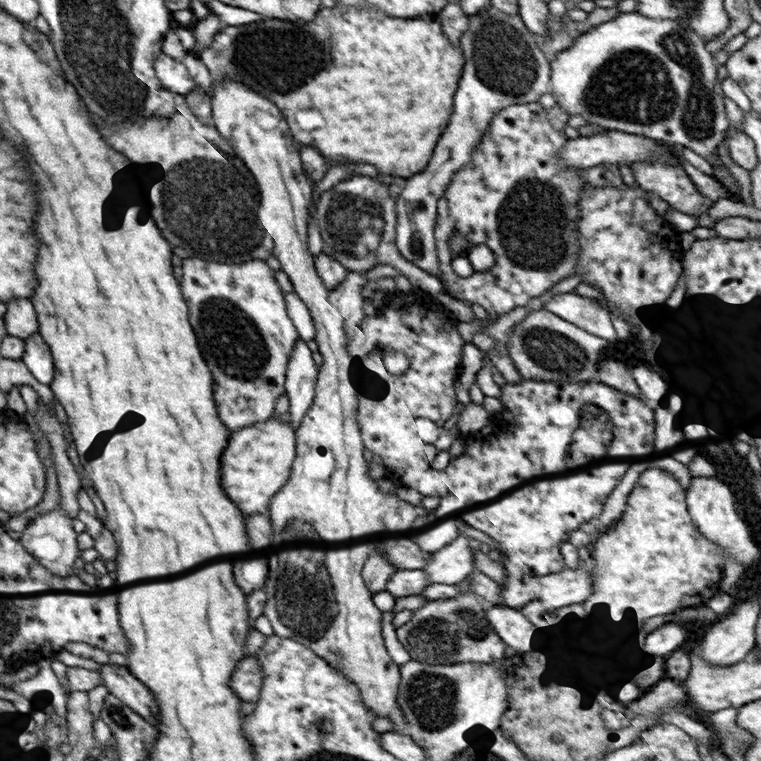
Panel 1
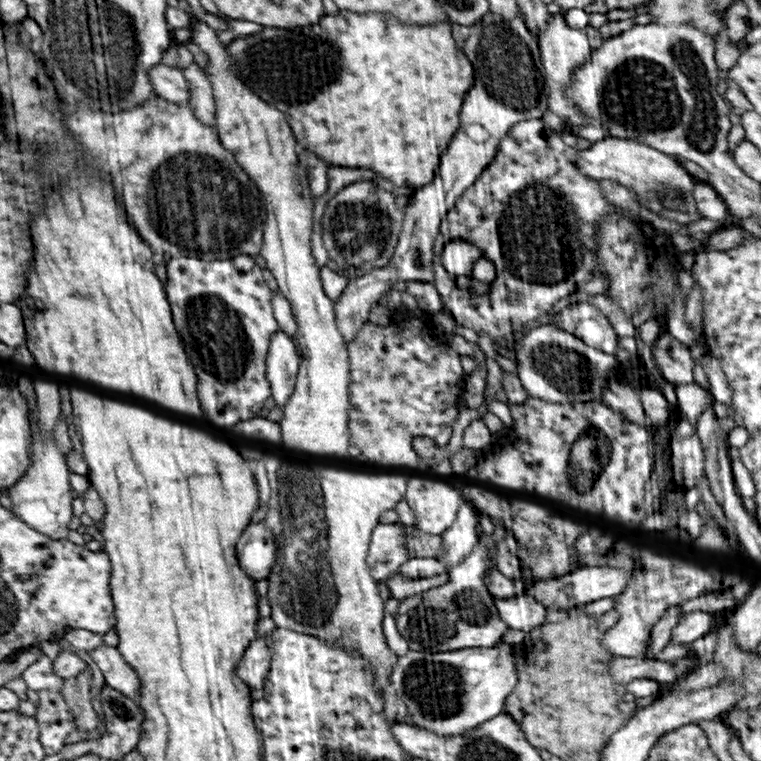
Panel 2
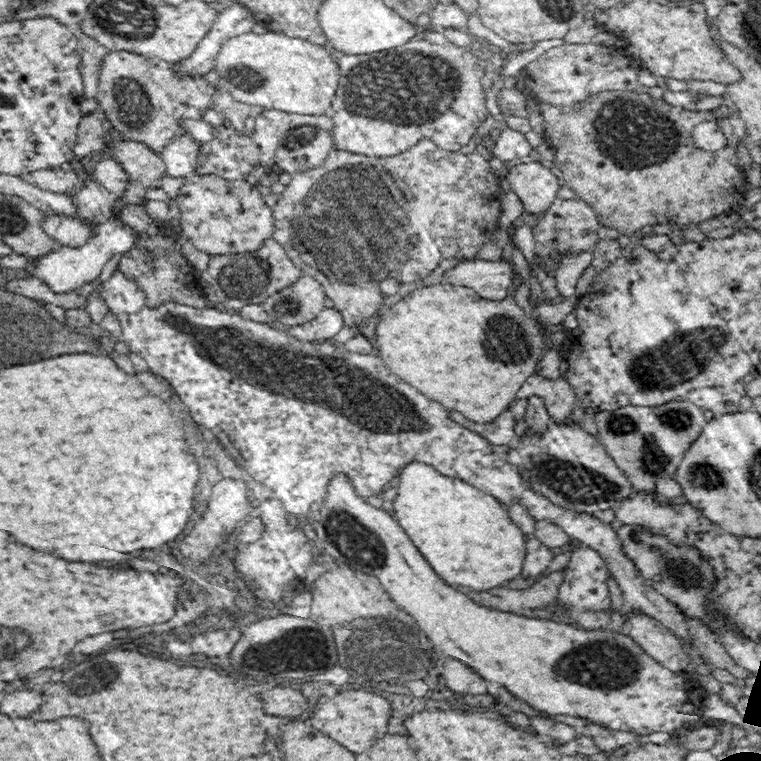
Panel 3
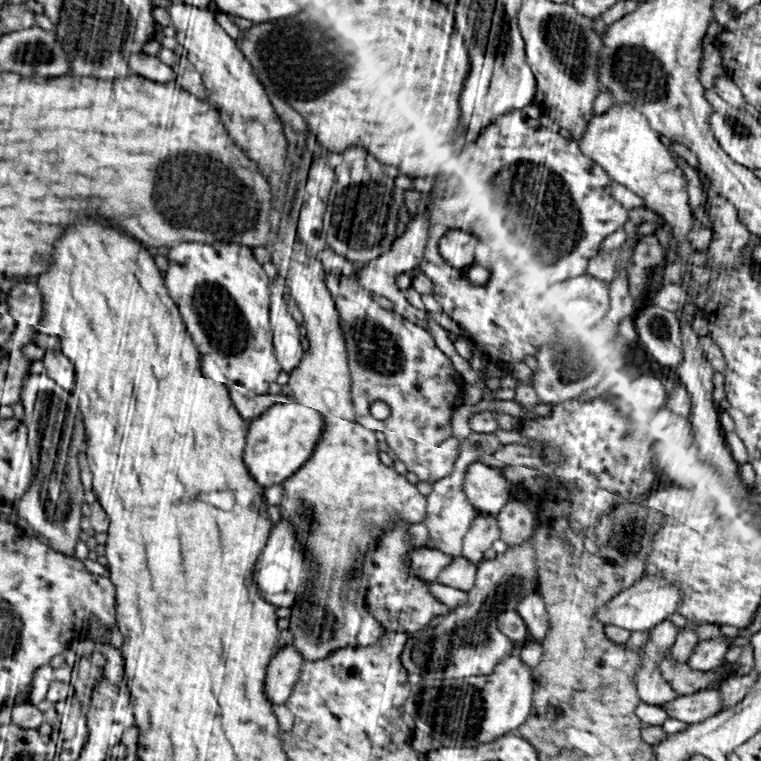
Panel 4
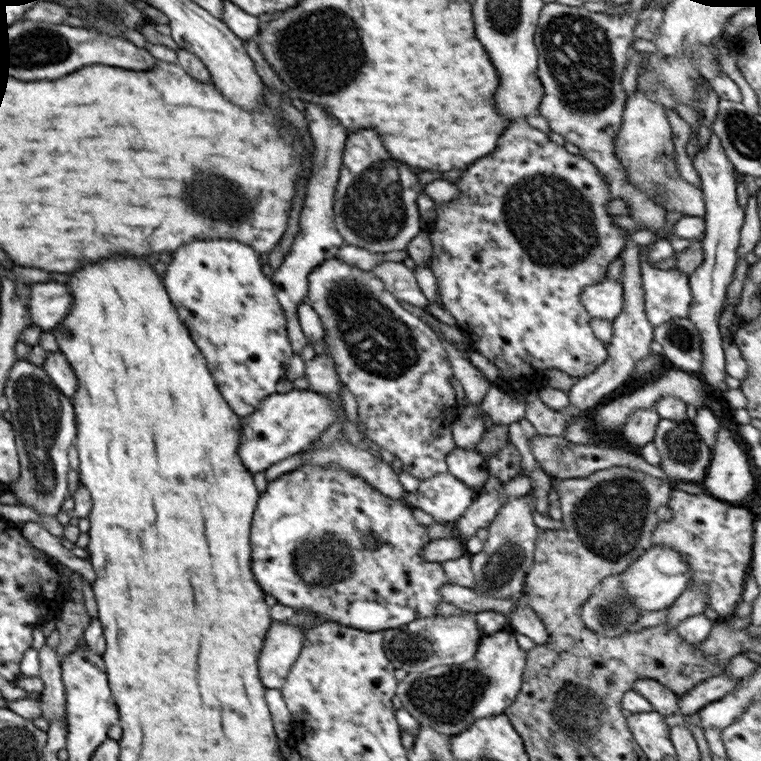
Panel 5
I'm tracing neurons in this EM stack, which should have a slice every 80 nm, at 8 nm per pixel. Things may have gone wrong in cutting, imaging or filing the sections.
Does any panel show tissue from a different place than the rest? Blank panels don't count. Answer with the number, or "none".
3

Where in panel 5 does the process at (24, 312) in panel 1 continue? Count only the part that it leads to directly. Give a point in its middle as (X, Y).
(49, 302)

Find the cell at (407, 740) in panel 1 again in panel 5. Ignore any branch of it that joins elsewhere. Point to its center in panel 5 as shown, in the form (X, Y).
(491, 754)

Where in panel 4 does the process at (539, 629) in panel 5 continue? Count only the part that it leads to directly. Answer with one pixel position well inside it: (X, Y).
(532, 610)

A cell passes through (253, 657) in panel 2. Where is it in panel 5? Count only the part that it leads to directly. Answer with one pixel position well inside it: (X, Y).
(284, 642)

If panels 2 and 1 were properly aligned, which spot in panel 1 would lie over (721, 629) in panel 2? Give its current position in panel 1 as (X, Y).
(700, 638)

